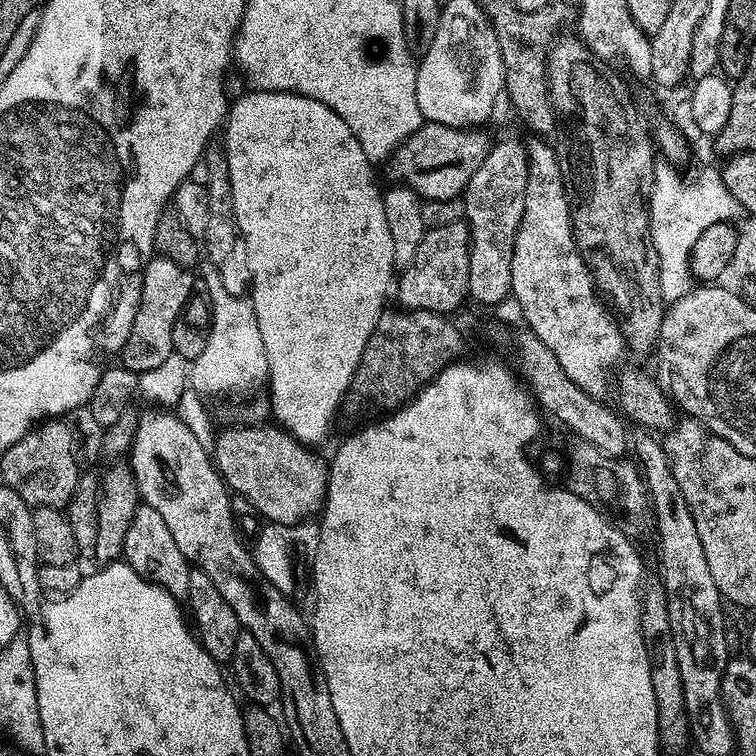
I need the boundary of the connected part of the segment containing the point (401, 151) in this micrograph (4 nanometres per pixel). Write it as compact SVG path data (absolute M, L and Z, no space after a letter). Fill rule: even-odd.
M424 122L419 129L397 147L391 158L392 172L425 201L438 200L446 202L456 199L466 189L474 172L480 168L491 150L489 140L483 129L450 128L438 123ZM458 166L458 170L448 169Z

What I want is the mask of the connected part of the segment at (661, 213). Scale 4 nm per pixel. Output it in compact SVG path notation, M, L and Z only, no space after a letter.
M662 160L653 167L652 189L649 192L649 232L659 258L660 296L665 303L684 297L694 286L691 257L694 243L702 230L712 225L731 223L745 215L738 198L726 189L721 169L716 165L702 166L687 180L673 163Z

